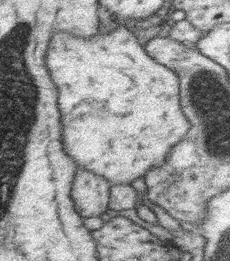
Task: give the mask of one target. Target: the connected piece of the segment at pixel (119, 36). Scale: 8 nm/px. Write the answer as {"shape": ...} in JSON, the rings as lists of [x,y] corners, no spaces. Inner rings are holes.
{"shape":[[[118,27],[106,35],[100,33],[92,39],[70,37],[69,33],[60,33],[60,31],[55,35],[46,55],[48,59],[46,65],[52,73],[52,81],[60,91],[58,107],[62,113],[62,143],[64,149],[68,149],[66,153],[74,159],[74,163],[80,169],[86,169],[76,173],[72,185],[72,199],[83,219],[105,217],[112,184],[131,184],[138,177],[144,176],[148,170],[165,163],[168,151],[190,129],[190,123],[184,119],[184,113],[178,103],[180,79],[174,71],[166,69],[166,64],[158,65],[159,62],[154,61],[155,58],[151,53],[148,57],[142,45],[132,35],[132,31],[124,27]]]}

